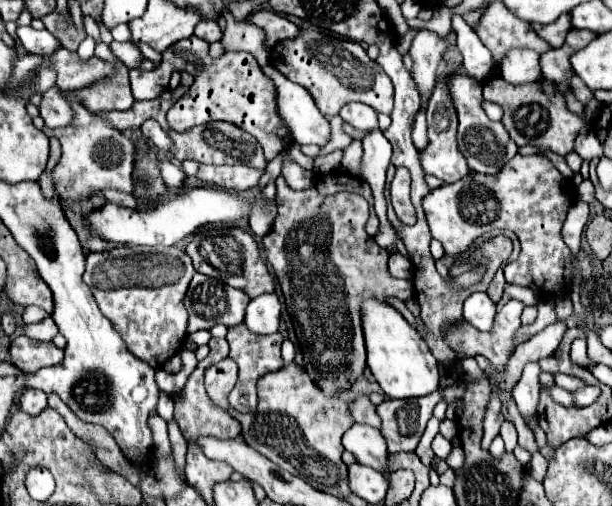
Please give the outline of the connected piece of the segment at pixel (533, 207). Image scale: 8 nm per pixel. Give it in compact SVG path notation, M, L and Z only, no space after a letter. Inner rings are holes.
M518 153L496 175L468 173L462 181L432 189L424 197L422 205L424 205L424 211L426 211L426 219L428 219L432 237L438 239L442 243L444 251L450 253L450 255L460 255L460 253L468 251L472 247L472 243L480 235L488 233L490 229L510 229L510 231L514 231L518 235L522 251L520 251L520 255L518 255L518 259L514 263L506 265L506 281L512 283L512 285L528 287L538 295L540 301L548 301L548 299L558 299L558 297L570 293L576 279L578 279L580 287L584 287L592 277L592 267L594 265L590 261L588 251L580 249L574 255L560 237L560 229L562 229L562 225L566 221L566 213L574 205L574 201L576 201L574 183L570 179L566 179L550 163L550 159L546 155L520 155Z

